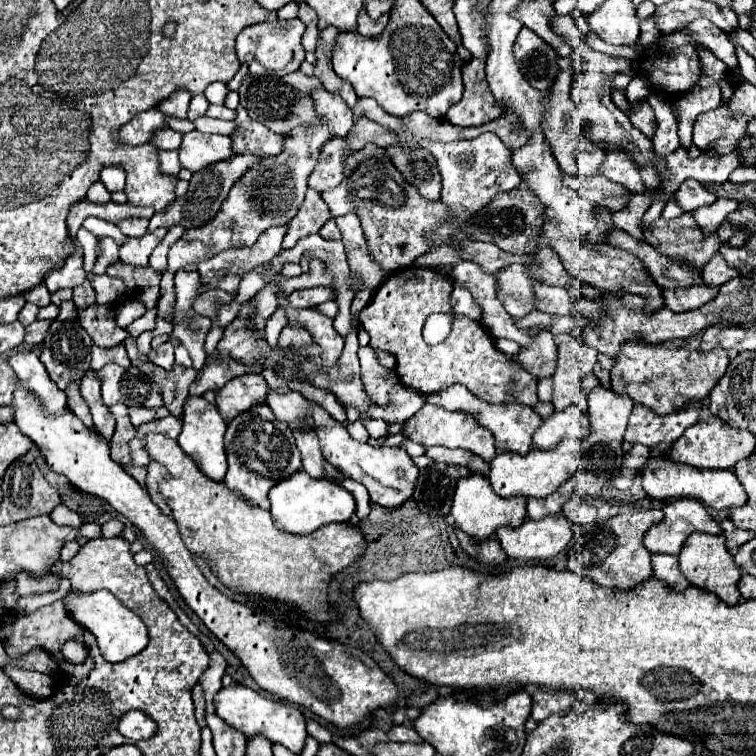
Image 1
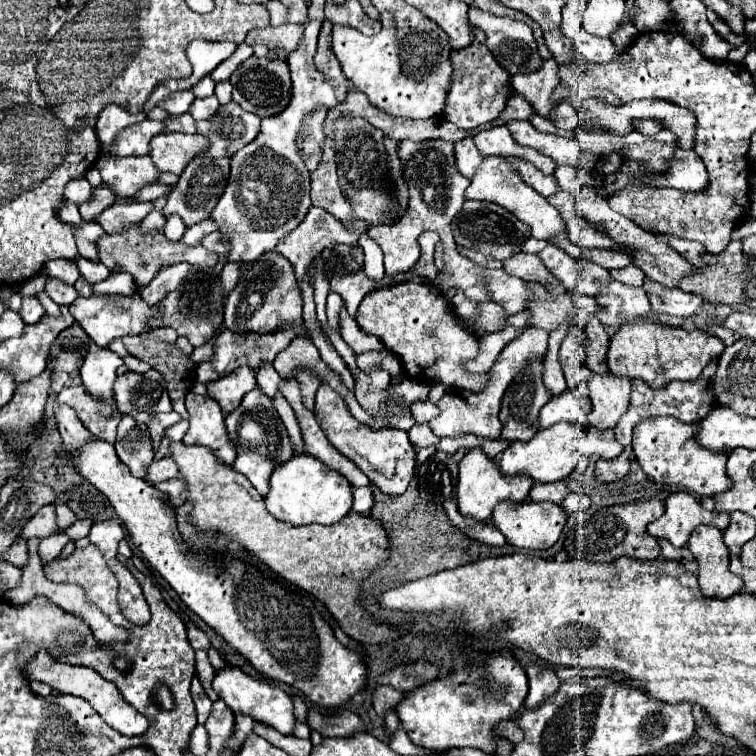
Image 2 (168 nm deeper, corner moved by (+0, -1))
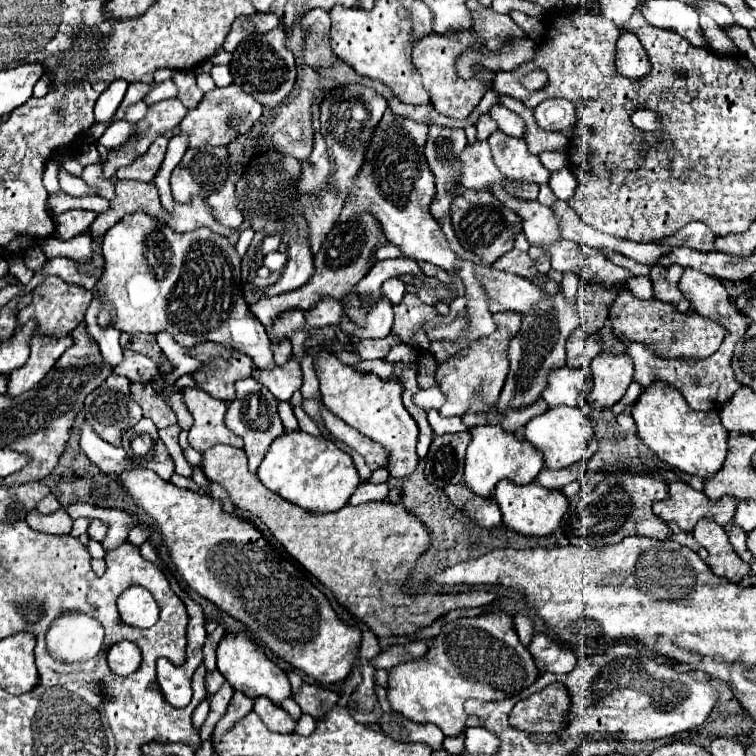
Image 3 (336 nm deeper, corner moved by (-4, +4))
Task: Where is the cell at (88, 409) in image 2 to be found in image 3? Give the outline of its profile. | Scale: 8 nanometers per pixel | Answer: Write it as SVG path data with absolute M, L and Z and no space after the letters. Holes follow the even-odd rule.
M112 374L100 388L86 396L84 408L88 424L112 446L120 446L124 430L136 426L142 418L140 406L130 396L130 382Z

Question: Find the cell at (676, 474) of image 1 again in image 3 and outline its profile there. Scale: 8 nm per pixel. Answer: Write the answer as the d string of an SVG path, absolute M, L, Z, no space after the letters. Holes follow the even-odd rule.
M656 380L642 390L632 408L632 416L636 420L638 436L642 438L642 442L672 468L702 478L708 478L722 468L726 458L728 432L720 424L718 412L692 410L676 388L666 386L666 382L662 380Z

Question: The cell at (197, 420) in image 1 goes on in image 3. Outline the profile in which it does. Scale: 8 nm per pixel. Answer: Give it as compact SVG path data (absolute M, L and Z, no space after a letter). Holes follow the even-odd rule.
M182 388L182 402L186 402L186 408L194 418L194 424L188 432L188 440L194 450L204 452L216 444L236 448L244 446L240 436L230 432L224 424L226 402L212 398L200 388Z

